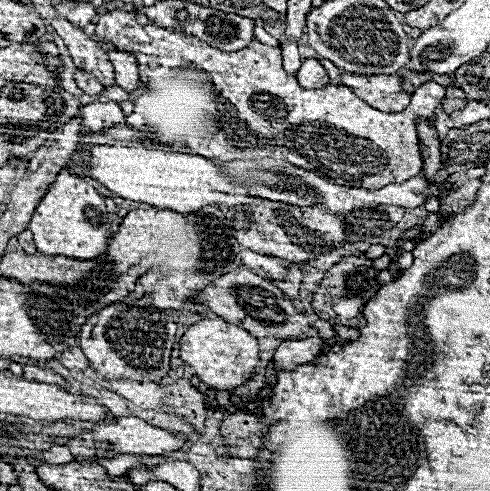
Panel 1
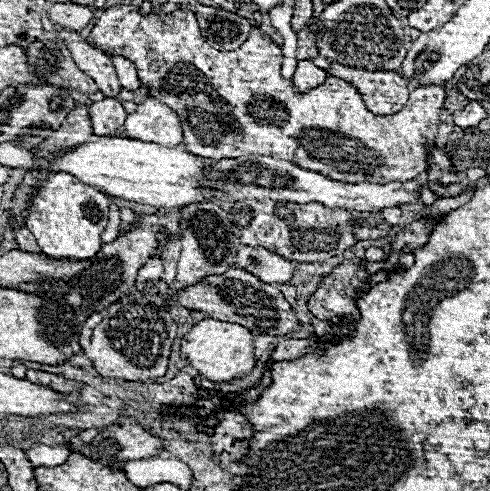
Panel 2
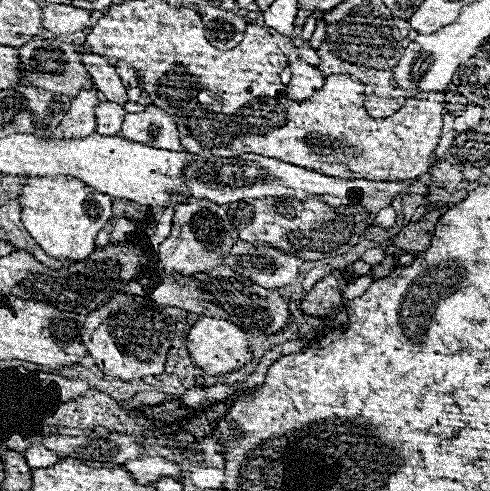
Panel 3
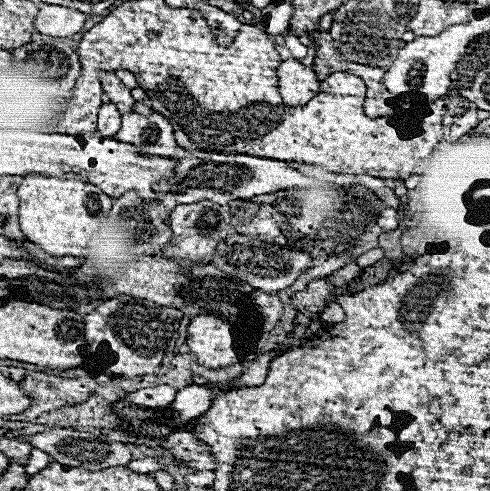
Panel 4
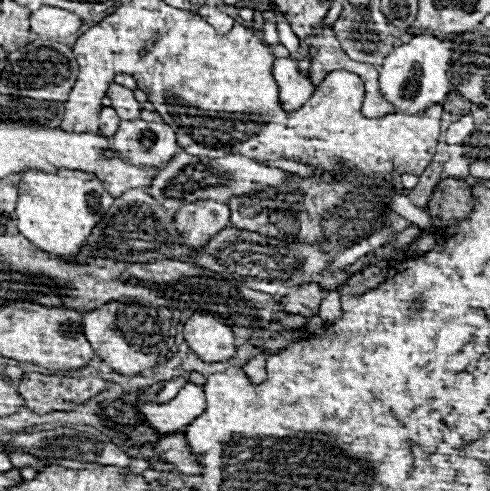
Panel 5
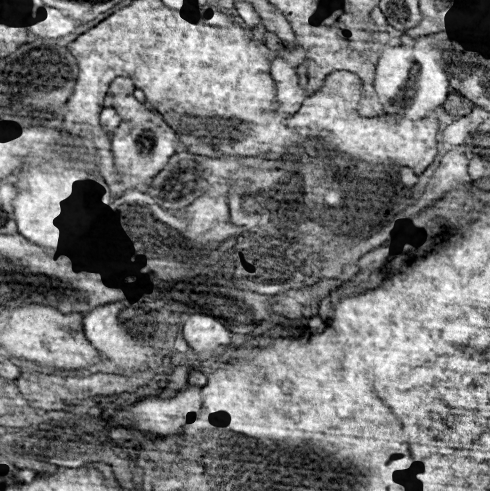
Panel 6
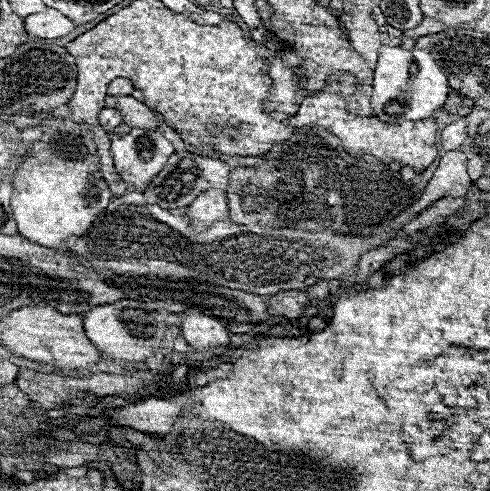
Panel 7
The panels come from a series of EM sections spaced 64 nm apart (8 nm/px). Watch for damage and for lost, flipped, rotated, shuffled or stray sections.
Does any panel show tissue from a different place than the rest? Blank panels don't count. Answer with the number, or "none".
none

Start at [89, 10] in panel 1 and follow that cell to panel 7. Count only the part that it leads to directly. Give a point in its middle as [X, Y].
[49, 25]

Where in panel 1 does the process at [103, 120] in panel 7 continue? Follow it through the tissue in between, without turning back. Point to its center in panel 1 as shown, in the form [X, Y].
[96, 116]

